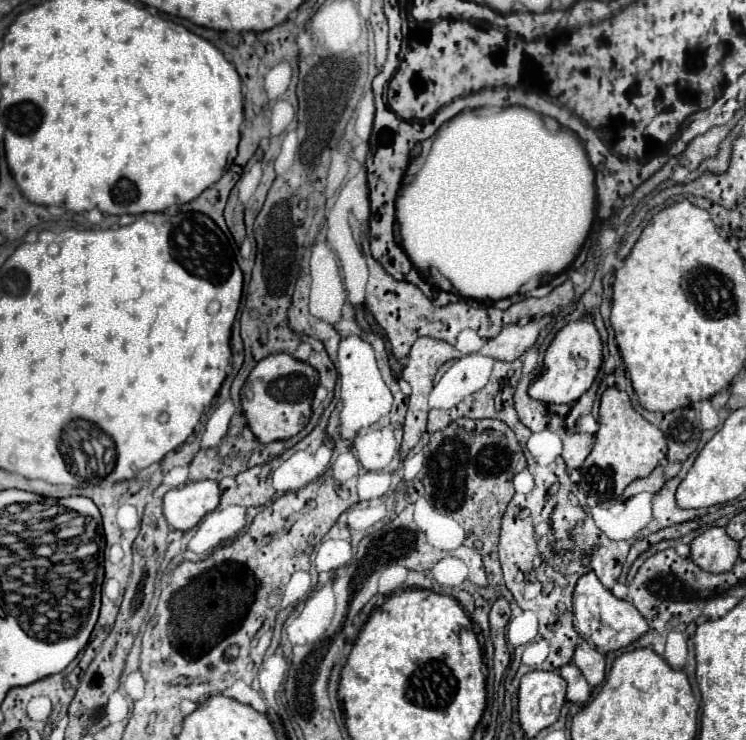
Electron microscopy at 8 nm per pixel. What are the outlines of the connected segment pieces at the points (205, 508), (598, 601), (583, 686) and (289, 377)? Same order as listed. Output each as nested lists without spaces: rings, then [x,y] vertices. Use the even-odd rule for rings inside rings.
[[[210,479],[170,489],[164,495],[164,517],[172,529],[190,531],[206,513],[212,513],[218,507],[220,495],[218,483]]]
[[[590,571],[586,575],[582,575],[578,579],[578,585],[576,585],[576,591],[574,591],[574,601],[578,599],[584,599],[588,605],[588,611],[592,613],[592,617],[596,621],[600,621],[604,627],[610,627],[612,629],[612,639],[608,645],[604,645],[604,649],[598,649],[600,653],[606,653],[606,651],[620,651],[624,647],[628,647],[630,643],[638,641],[642,635],[648,633],[648,623],[644,621],[644,617],[640,617],[640,613],[636,611],[636,607],[628,601],[622,601],[622,599],[616,599],[600,581],[598,577]]]
[[[568,663],[568,665],[560,667],[560,675],[568,683],[568,693],[566,693],[568,701],[586,703],[590,699],[590,685],[584,681],[584,675],[580,673],[580,669],[576,669],[574,663]]]
[[[278,353],[258,361],[240,394],[244,417],[256,439],[260,443],[272,443],[280,439],[290,439],[300,433],[312,415],[312,399],[316,387],[316,369],[312,369],[312,365],[308,363],[296,361],[292,355]]]

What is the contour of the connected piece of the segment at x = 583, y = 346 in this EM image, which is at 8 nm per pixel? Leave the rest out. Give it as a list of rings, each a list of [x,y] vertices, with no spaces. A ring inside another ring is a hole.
[[[590,319],[572,321],[560,329],[546,351],[546,367],[542,375],[538,375],[528,393],[530,397],[542,403],[574,403],[580,395],[584,395],[594,383],[598,369],[602,365],[602,339]]]

